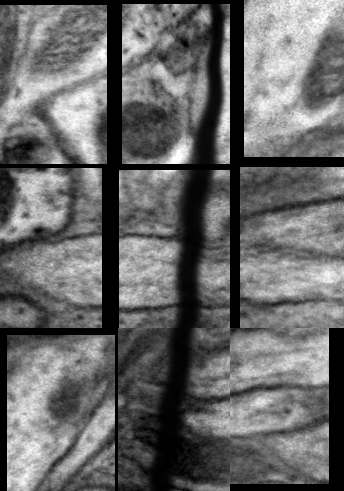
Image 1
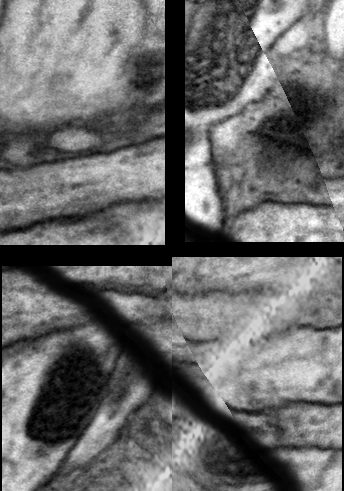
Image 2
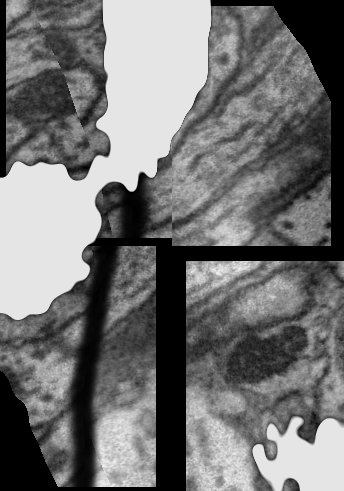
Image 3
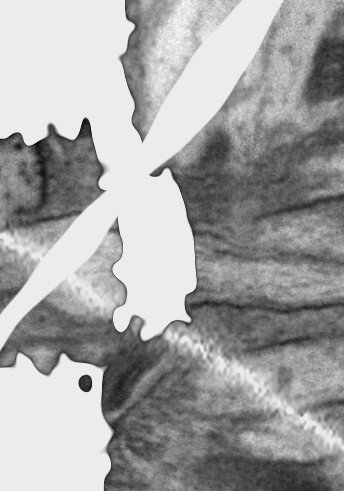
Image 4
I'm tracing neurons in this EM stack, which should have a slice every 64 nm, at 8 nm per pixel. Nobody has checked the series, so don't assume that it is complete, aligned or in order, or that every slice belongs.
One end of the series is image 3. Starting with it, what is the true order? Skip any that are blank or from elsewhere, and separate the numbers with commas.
3, 2, 4, 1

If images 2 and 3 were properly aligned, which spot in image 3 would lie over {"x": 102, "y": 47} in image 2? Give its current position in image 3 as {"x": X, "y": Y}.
{"x": 121, "y": 462}

